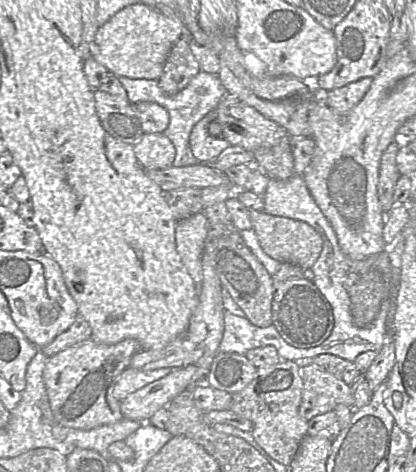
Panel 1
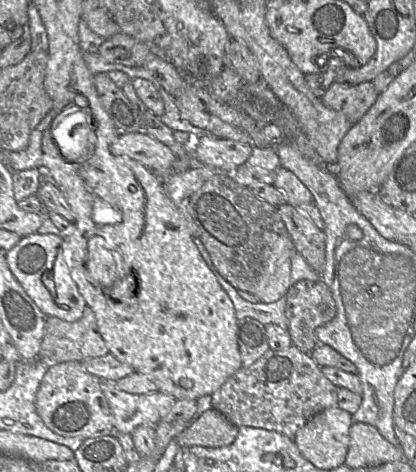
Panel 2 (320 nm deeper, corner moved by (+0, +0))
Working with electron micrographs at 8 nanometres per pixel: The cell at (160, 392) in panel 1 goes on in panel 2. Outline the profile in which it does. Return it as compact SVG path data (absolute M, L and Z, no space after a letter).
M101 380L100 383L114 416L115 432L132 434L140 425L156 426L176 401L171 395L160 391L130 394L118 389L116 382Z

